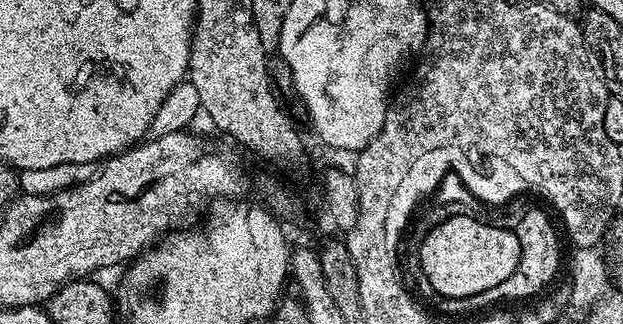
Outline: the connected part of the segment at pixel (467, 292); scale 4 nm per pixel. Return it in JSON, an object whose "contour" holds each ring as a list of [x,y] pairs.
{"contour":[[[451,213],[422,236],[418,261],[437,293],[447,298],[467,298],[505,282],[518,269],[520,257],[521,245],[510,226],[494,227],[471,215]]]}

